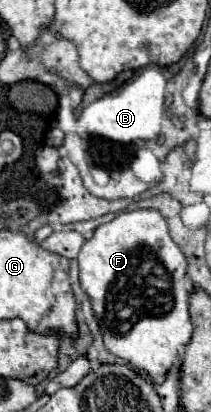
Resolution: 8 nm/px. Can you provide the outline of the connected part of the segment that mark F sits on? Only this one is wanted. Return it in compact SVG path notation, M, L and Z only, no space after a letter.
M134 209L120 213L118 217L100 225L94 231L94 237L84 243L78 255L78 263L80 287L88 293L92 301L92 311L96 315L98 327L102 329L104 347L112 355L130 363L134 369L146 373L154 383L162 383L172 367L182 365L182 347L186 347L192 337L186 281L188 261L178 245L170 239L164 217L154 209Z

